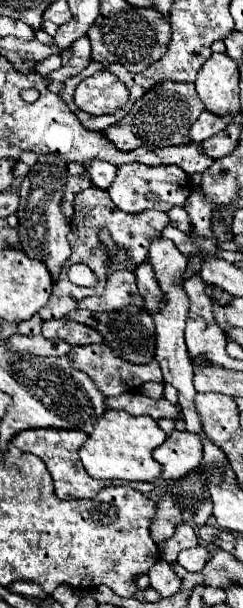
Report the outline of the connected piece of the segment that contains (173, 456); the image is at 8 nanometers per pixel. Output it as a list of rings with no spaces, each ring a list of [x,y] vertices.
[[[173,430],[171,436],[153,450],[153,458],[161,464],[161,480],[173,482],[195,470],[203,458],[203,444],[197,434]]]

